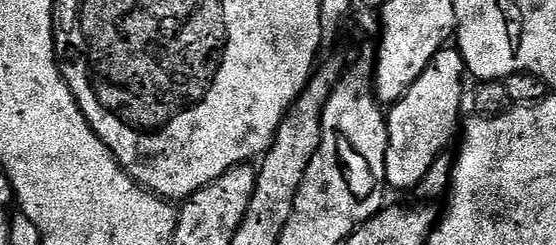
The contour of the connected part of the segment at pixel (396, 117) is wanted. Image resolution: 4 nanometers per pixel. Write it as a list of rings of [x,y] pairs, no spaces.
[[[443,49],[412,85],[412,89],[389,108],[386,128],[388,149],[386,150],[386,181],[398,191],[413,192],[438,158],[444,155],[450,138],[460,127],[458,114],[462,111],[462,82],[468,79],[466,62],[457,49]]]

